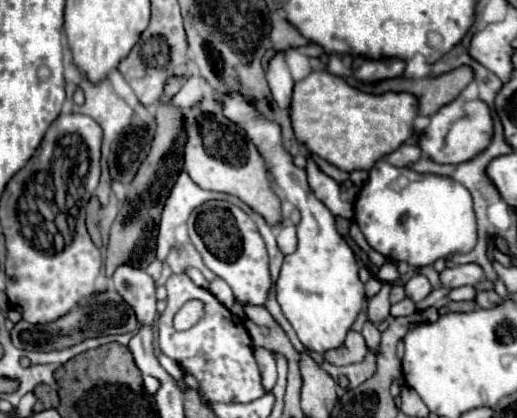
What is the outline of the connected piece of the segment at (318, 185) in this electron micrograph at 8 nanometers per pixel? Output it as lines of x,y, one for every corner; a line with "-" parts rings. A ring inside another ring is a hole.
308,161
308,185
314,191
314,195
338,217
344,219
352,219
354,217
354,207
350,201
342,201
340,199
340,185
330,179
328,175
320,173
320,169
316,167
314,161

